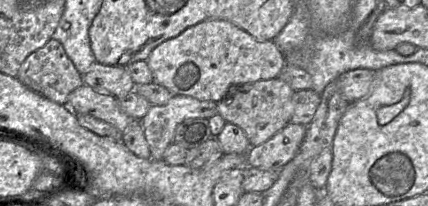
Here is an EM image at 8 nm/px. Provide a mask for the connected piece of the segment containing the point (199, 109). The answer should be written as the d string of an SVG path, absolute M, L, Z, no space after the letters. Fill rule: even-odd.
M174 95L165 105L151 105L141 119L151 158L164 160L164 152L173 142L179 123L189 118L206 118L218 114L217 102L200 101L184 95Z

